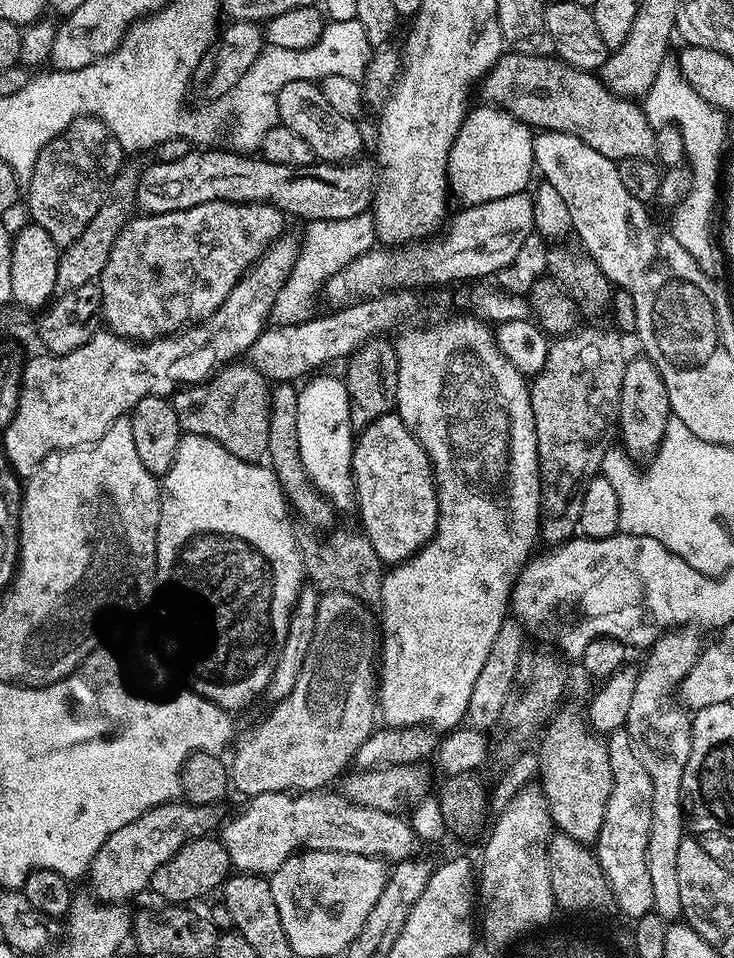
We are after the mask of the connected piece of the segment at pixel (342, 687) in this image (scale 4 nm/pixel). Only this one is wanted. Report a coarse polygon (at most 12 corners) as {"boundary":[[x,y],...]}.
{"boundary":[[321,595],[294,690],[241,742],[244,798],[324,790],[378,724],[382,628]]}

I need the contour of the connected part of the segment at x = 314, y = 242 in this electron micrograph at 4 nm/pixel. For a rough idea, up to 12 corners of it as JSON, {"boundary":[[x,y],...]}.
{"boundary":[[368,212],[314,220],[272,307],[307,317],[325,282],[378,240]]}

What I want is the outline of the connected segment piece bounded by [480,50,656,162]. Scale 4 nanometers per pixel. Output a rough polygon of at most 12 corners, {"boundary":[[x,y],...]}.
{"boundary":[[508,50],[487,103],[617,162],[656,160],[643,107],[595,71]]}

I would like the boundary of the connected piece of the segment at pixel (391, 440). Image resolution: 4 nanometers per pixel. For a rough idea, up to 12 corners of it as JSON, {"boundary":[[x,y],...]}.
{"boundary":[[395,412],[355,437],[360,524],[385,566],[432,541],[426,450]]}

